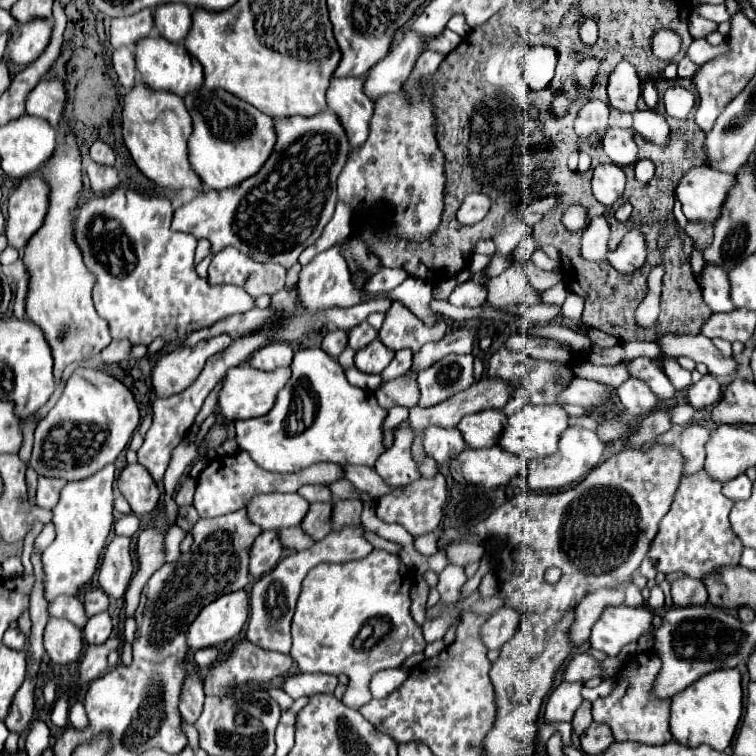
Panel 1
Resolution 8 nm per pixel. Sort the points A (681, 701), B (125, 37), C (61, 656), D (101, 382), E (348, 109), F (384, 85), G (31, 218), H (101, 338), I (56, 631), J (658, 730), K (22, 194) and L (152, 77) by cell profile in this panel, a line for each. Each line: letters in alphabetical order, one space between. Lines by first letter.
A
B
C I
D
E
F
G K
H
J
L

